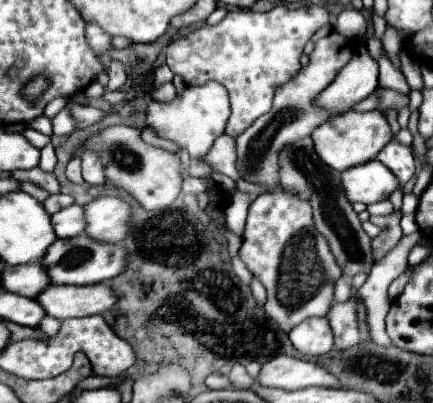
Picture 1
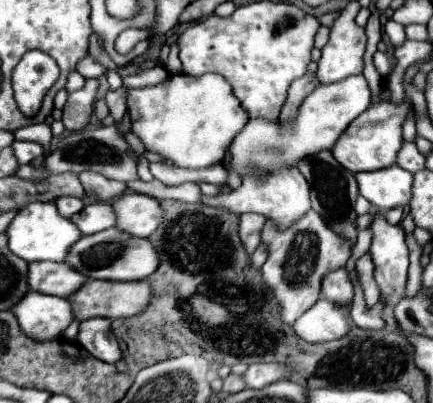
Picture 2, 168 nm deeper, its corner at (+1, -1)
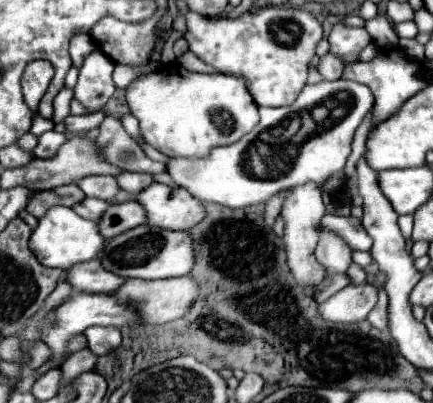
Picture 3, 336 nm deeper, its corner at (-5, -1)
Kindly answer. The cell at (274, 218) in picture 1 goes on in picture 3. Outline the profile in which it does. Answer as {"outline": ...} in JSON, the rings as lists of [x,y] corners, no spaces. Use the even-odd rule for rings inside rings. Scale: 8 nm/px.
{"outline":[[[326,214],[322,218],[322,226],[334,230],[336,234],[340,234],[352,250],[370,250],[372,240],[366,234],[366,230],[362,228],[360,220],[354,216],[336,216],[336,214]]]}

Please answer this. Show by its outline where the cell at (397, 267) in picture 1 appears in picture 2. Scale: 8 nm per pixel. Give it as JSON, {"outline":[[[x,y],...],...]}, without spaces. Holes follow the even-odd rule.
{"outline":[[[356,286],[356,296],[354,296],[354,304],[352,304],[352,320],[362,330],[382,330],[384,328],[384,320],[380,316],[370,314],[370,310],[364,302],[364,294],[360,292],[360,286]]]}

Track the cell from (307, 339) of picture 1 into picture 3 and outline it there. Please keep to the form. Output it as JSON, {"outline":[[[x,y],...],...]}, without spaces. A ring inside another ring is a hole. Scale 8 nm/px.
{"outline":[[[350,284],[320,304],[320,316],[330,322],[354,324],[366,320],[366,314],[376,306],[378,284]]]}

